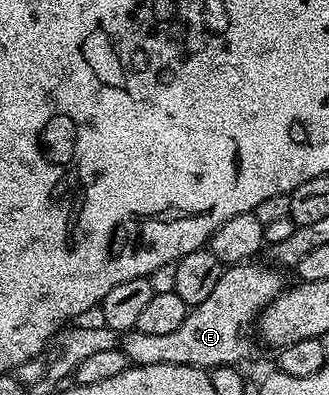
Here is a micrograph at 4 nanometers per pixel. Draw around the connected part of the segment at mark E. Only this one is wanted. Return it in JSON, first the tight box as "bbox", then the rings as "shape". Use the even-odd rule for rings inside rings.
{"bbox":[121,261,285,369],"shape":[[[248,261],[228,266],[221,273],[221,278],[217,280],[217,286],[211,290],[209,297],[205,297],[205,301],[201,301],[201,305],[190,308],[185,317],[185,321],[181,321],[181,325],[177,325],[177,329],[173,329],[173,333],[141,333],[138,329],[126,332],[121,339],[121,350],[125,353],[128,364],[137,367],[140,367],[141,365],[193,365],[194,367],[201,367],[204,369],[213,367],[233,367],[242,364],[242,359],[247,359],[251,355],[251,335],[253,339],[253,328],[256,326],[259,318],[259,312],[271,304],[272,301],[285,289],[285,282],[283,283],[282,277],[279,276],[282,274],[280,274],[274,266],[266,266],[267,267],[262,267],[262,265],[259,264],[259,261]]]}

